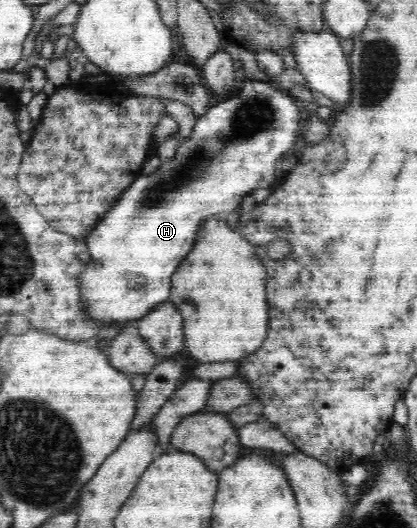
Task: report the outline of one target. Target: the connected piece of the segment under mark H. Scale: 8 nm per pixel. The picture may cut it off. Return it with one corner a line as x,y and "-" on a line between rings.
248,80
246,83
241,84
241,89
235,96
210,107
197,119
192,134
188,136
186,142
182,142
179,145
173,159
170,162
164,162
154,174
138,175
137,179
124,191
124,194
118,198
118,202
102,215
102,218
94,225
94,228
84,237
91,261
84,264
84,270
82,270
82,274
78,277
78,282
81,290
81,301
85,306
87,316
93,318
94,322
101,322
101,324
104,324
104,322
108,325
124,324
124,322
131,324
144,318
150,310
158,307
158,304
168,301
171,291
171,278
174,276
174,272
177,272
178,266
180,266
184,257
194,246
194,238
196,238
196,232
200,228
200,222
204,218
208,218
210,214
232,212
242,202
242,198
246,194
252,194
252,190
270,188
274,184
276,160
282,158
282,152
288,152
292,148
294,140
300,134
300,122
305,122
305,118
306,112
296,106
295,99
289,92
267,81

